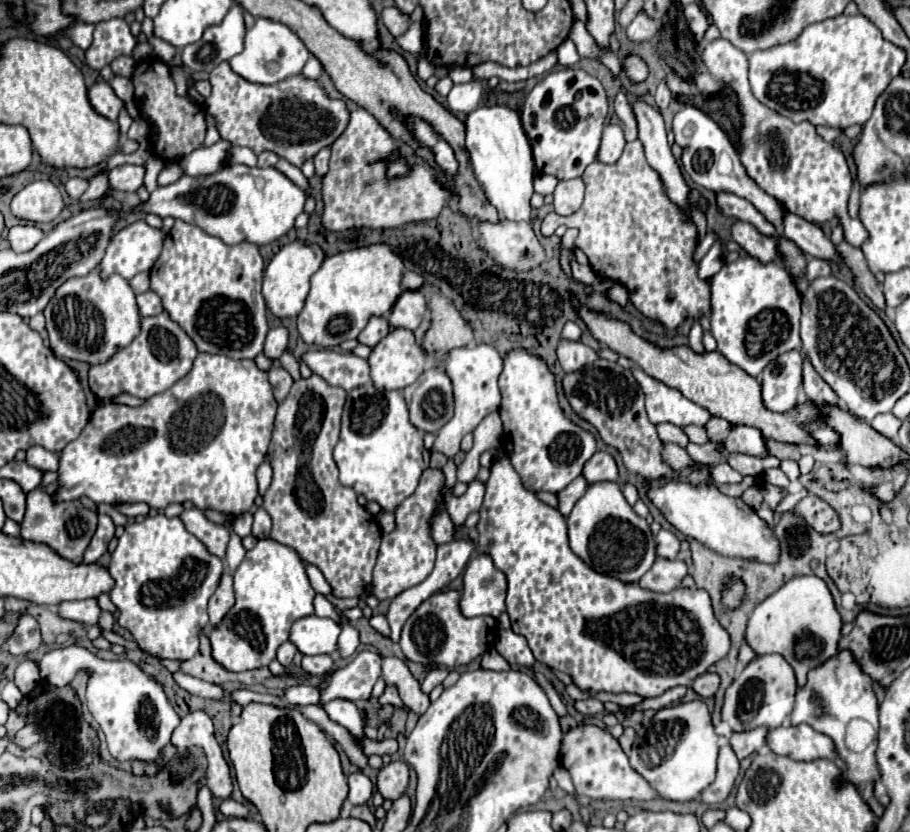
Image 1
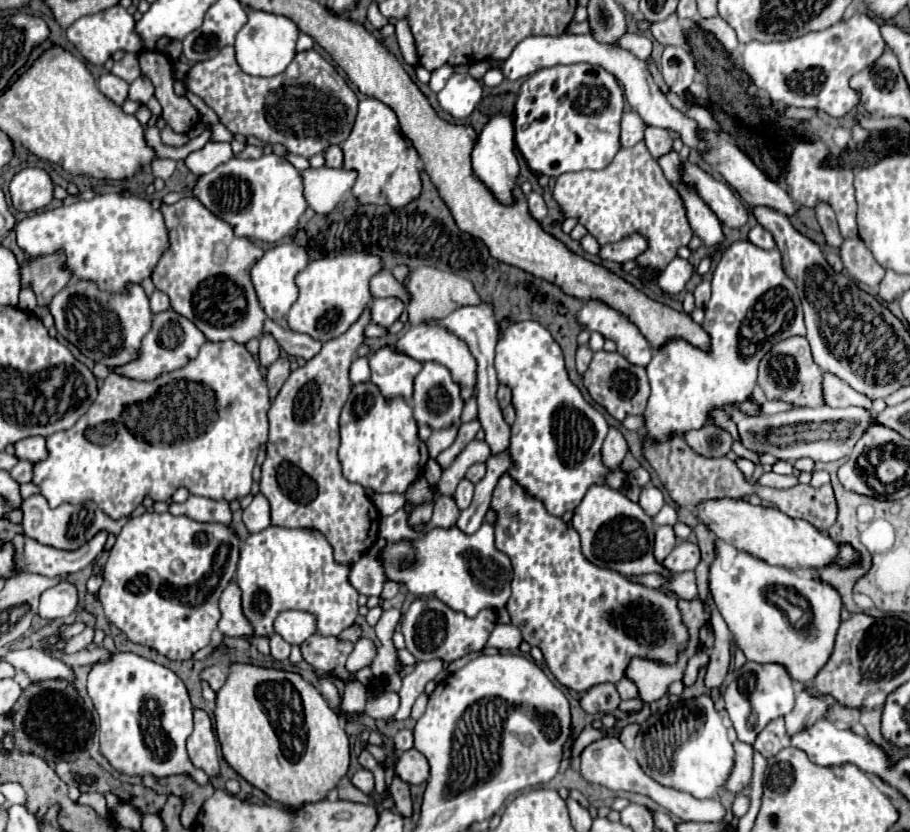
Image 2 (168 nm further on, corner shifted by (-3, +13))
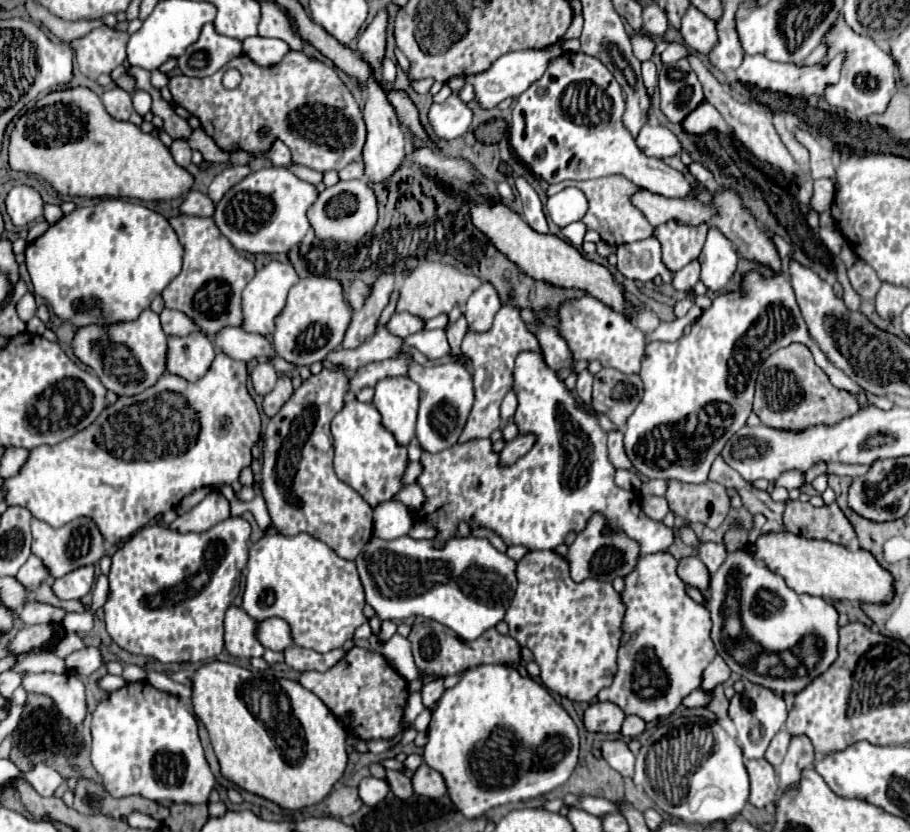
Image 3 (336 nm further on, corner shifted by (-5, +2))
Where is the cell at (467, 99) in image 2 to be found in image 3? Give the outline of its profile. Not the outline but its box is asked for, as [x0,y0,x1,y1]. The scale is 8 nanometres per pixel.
[429,94,473,140]

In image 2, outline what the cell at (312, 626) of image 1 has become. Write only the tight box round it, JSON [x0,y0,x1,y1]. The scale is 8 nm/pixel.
[275,611,317,645]

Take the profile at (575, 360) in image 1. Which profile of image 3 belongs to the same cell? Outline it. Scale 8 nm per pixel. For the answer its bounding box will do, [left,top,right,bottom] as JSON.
[577,370,593,404]

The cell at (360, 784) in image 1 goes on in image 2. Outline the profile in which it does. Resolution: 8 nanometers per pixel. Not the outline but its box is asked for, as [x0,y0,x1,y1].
[353,769,373,793]

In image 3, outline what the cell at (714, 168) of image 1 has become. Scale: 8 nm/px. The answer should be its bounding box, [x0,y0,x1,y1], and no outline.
[641,60,657,94]

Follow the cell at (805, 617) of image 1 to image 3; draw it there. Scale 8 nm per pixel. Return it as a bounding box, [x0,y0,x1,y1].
[707,550,837,694]

